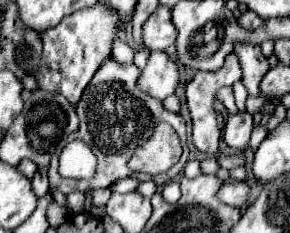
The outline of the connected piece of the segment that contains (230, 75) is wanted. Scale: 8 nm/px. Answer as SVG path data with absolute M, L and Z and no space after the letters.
M231 53L225 59L225 65L219 71L197 71L195 77L185 85L185 97L187 97L187 107L191 113L191 121L193 121L193 145L207 155L215 155L219 151L219 125L217 125L217 91L221 87L231 87L233 83L237 83L241 79L241 65L237 63L237 55Z

